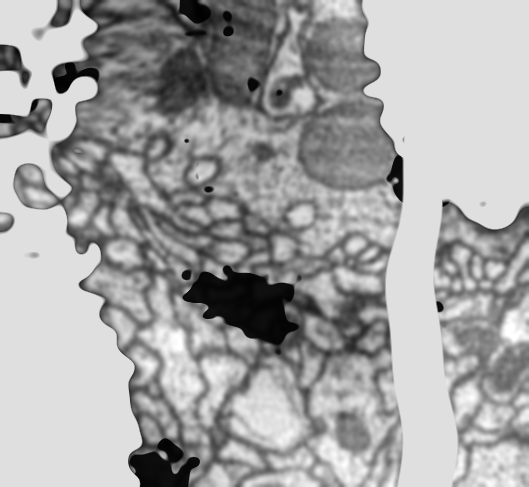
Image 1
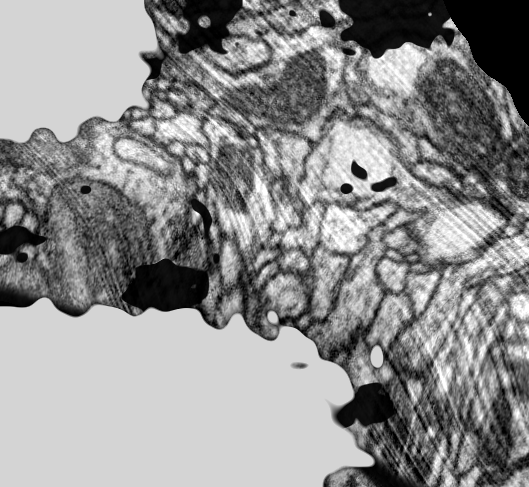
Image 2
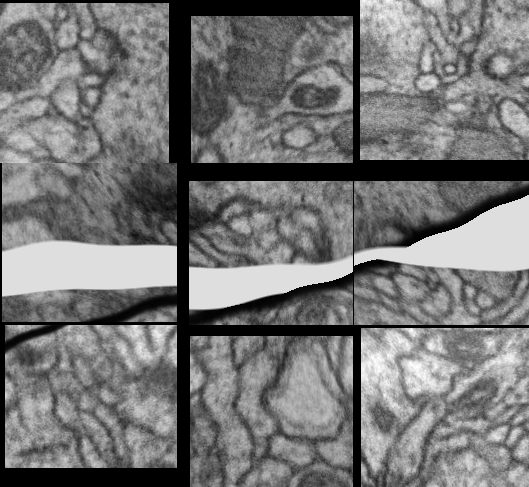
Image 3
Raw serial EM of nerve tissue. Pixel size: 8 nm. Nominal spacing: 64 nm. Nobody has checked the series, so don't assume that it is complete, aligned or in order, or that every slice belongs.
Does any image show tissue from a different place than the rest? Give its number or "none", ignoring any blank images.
none

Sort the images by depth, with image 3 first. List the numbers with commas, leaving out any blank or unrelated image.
3, 1, 2

